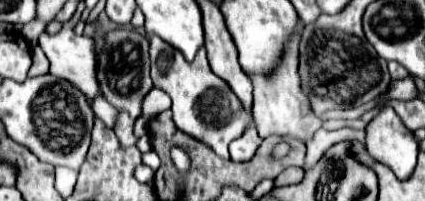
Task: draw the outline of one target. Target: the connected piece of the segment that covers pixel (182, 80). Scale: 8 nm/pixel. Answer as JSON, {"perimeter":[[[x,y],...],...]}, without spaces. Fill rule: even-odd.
{"perimeter":[[[158,36],[150,38],[150,62],[152,62],[152,82],[156,88],[164,90],[172,98],[174,124],[184,134],[202,140],[208,144],[220,158],[228,160],[228,144],[244,134],[244,130],[252,124],[252,114],[244,112],[236,94],[228,88],[228,84],[212,74],[210,64],[206,60],[204,48],[198,52],[196,60],[188,62],[184,56],[160,40]]]}

